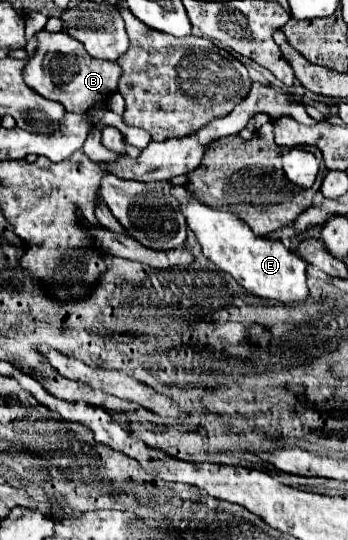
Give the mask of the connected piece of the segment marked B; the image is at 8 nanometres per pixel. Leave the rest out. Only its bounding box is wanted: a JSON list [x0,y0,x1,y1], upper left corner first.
[24,29,122,115]

